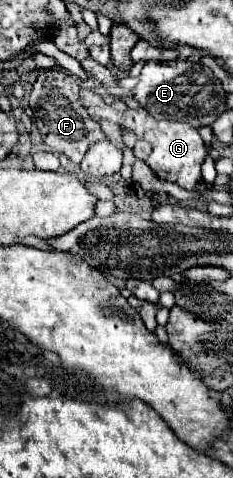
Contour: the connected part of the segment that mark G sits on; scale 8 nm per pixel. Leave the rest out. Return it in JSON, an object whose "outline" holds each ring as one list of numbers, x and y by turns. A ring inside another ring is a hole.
{"outline":[[82,88,80,90,80,102,84,102,88,114,100,122,100,120,108,120,120,128,126,128,130,132,136,134,138,140,146,140,152,146,152,154,148,156,146,164,154,170,154,174,160,180,168,180,174,182,186,190,198,190,198,186,202,184,202,162,208,154,198,130,194,126,190,126,188,122,170,122,170,120,156,120,152,118,144,108,128,108,126,112,116,112,112,110,112,106,104,104,104,100,90,88]]}

